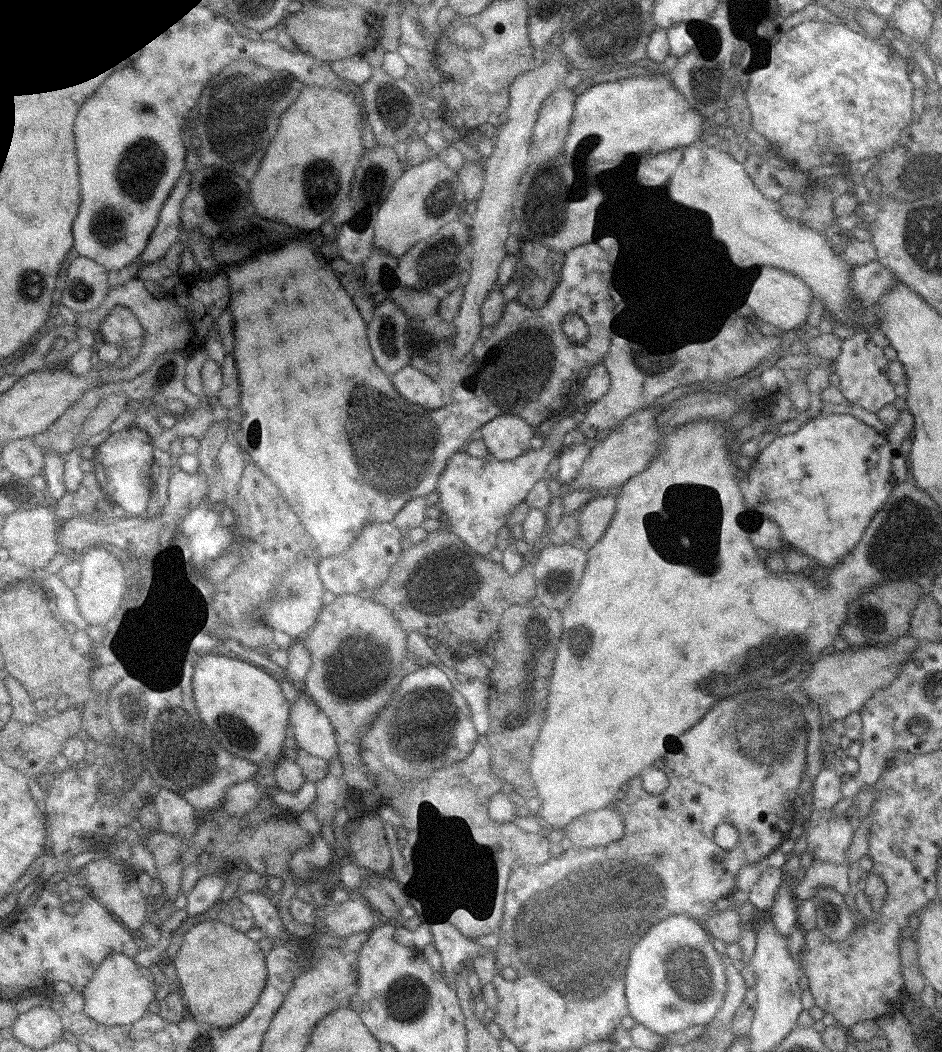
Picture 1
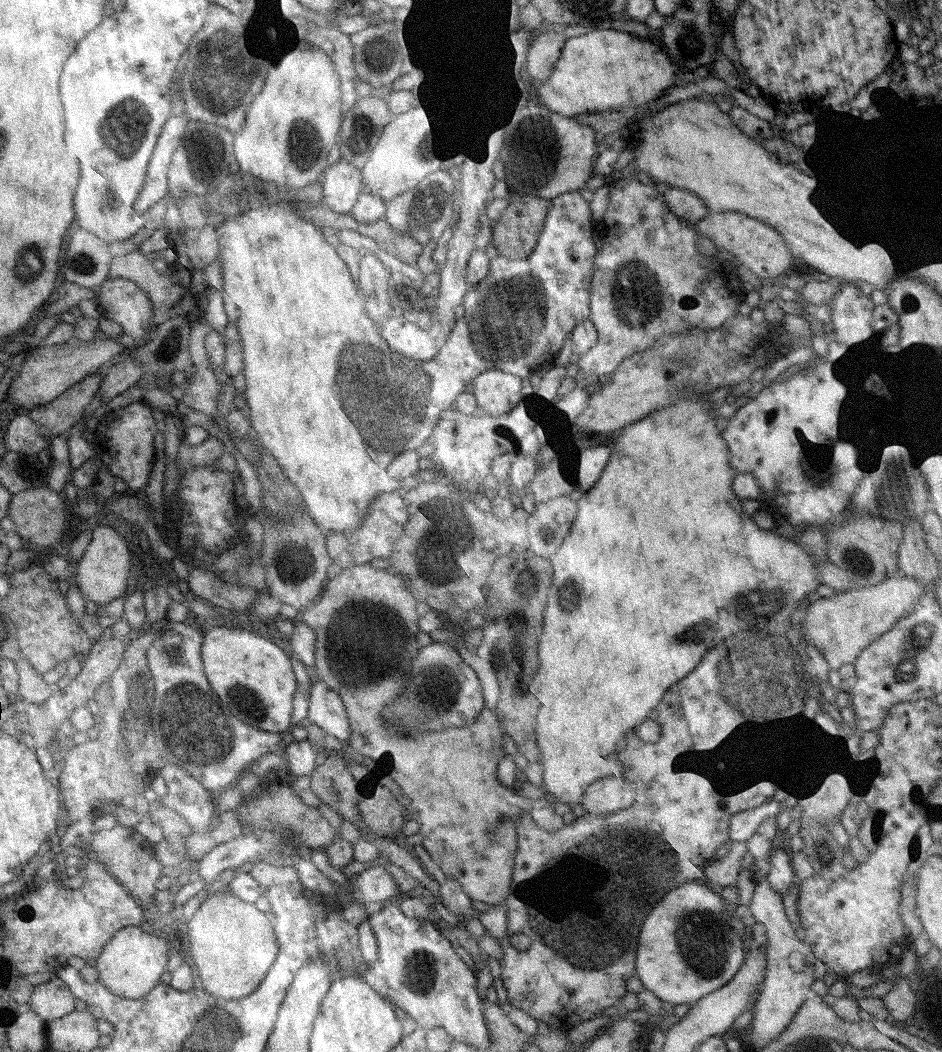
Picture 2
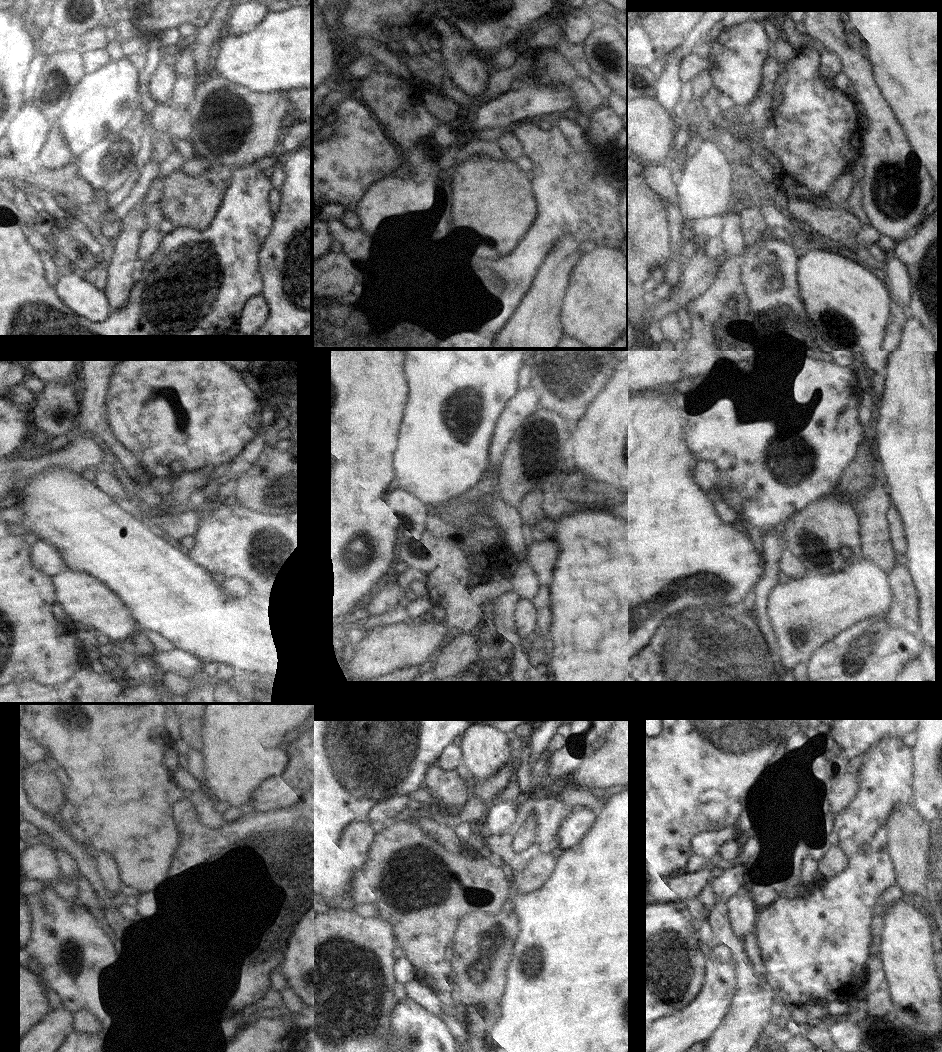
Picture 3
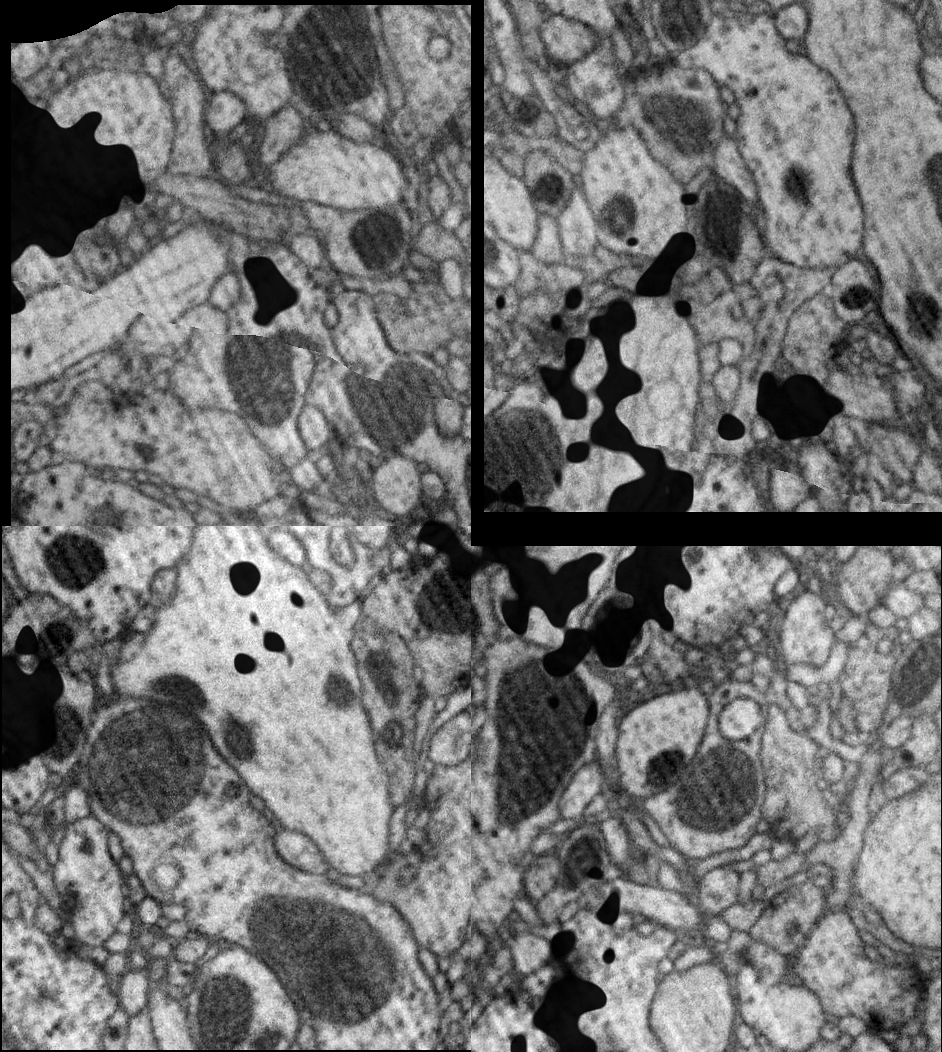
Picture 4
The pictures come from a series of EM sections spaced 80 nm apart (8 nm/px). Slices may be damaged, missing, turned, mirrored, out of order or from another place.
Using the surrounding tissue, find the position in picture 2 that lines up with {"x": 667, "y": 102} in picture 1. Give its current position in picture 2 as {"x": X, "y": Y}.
{"x": 653, "y": 52}

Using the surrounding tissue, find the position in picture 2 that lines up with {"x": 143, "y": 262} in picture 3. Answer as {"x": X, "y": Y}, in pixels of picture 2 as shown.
{"x": 466, "y": 297}

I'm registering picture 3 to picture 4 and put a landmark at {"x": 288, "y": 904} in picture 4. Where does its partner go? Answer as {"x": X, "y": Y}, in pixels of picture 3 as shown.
{"x": 294, "y": 842}

